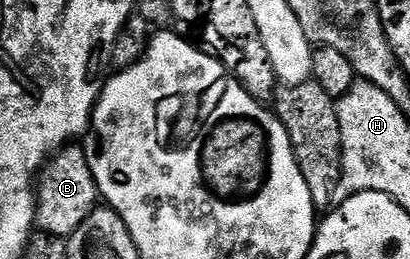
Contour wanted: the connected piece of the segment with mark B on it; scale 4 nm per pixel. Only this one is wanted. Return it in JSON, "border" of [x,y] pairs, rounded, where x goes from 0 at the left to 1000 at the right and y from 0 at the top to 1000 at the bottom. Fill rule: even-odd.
{"border":[[[166,552],[107,633],[90,699],[85,846],[107,903],[156,923],[173,911],[207,846],[224,834],[232,776],[244,772],[241,726],[232,714],[217,591],[193,552]]]}

